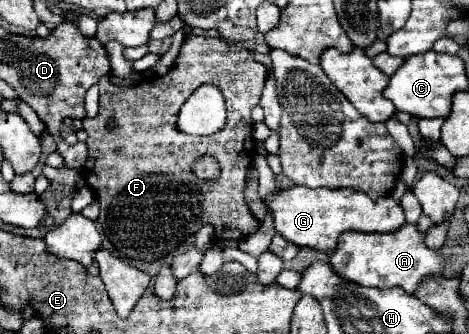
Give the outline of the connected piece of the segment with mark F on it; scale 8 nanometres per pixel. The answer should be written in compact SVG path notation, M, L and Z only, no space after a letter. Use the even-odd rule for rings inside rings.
M190 34L190 36L184 40L184 44L182 44L182 50L180 50L180 56L178 56L176 66L170 68L164 76L156 76L156 78L150 78L150 80L142 80L142 82L130 84L130 86L114 84L114 82L110 80L110 74L106 74L106 76L102 76L102 78L98 80L98 86L100 86L100 112L98 112L96 118L86 118L86 120L84 120L84 130L86 130L86 134L88 134L88 140L86 140L86 146L88 146L88 162L86 162L84 170L82 170L82 174L84 174L84 178L86 178L86 184L94 190L96 200L98 200L98 204L100 204L98 222L100 222L100 226L104 228L104 234L108 236L108 240L114 244L114 248L116 248L122 256L132 258L132 260L142 260L142 262L156 262L156 260L170 258L176 250L180 250L180 248L186 244L186 238L194 236L204 224L212 224L212 226L214 226L214 236L216 236L218 240L226 240L226 238L242 240L242 238L254 234L254 232L260 228L260 222L258 222L258 220L252 216L252 212L248 210L242 192L244 192L246 168L252 164L252 156L254 156L254 140L252 140L252 118L250 118L250 110L260 102L262 82L264 82L264 78L266 78L266 72L268 72L266 66L260 64L260 62L256 62L254 56L252 56L252 52L246 50L246 48L242 48L242 46L232 46L232 44L228 44L228 42L222 40L222 38L208 38L208 36L192 36L192 34ZM222 64L230 64L230 66L234 68L234 72L230 74L230 76L232 76L230 80L228 80L226 76L222 76L222 74L224 74L224 72L222 72ZM202 84L218 84L218 86L220 86L220 90L222 90L222 94L224 94L224 100L226 100L226 110L228 110L226 126L224 126L220 132L210 134L210 136L188 136L188 134L180 132L178 126L176 126L178 112L180 112L182 104L188 100L188 96L190 96L196 88L200 88ZM108 118L114 118L114 120L116 120L118 126L116 126L114 130L108 130L108 128L106 128ZM204 156L212 156L212 158L218 160L218 164L220 164L220 176L218 176L216 180L206 182L206 180L198 180L198 178L196 178L196 174L194 174L194 170L192 170L192 168L194 168L194 162L200 160L200 158L204 158Z

